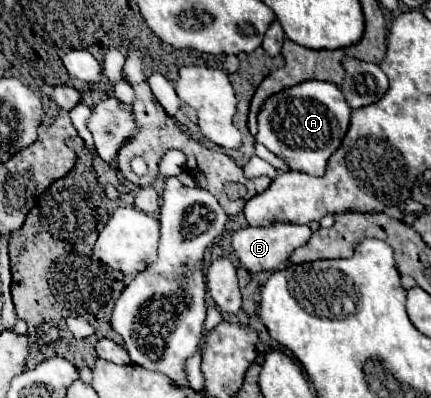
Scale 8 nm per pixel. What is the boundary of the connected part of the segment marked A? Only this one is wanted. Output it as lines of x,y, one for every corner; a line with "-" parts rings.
304,81
270,95
258,113
256,141
286,161
292,171
320,177
330,155
340,147
350,123
350,107
334,83

